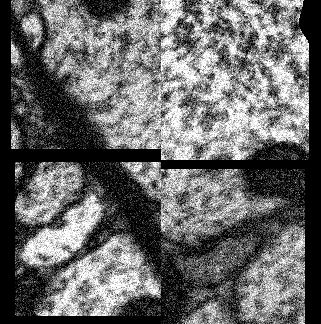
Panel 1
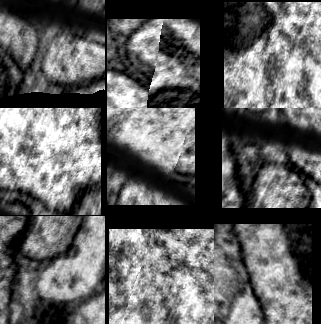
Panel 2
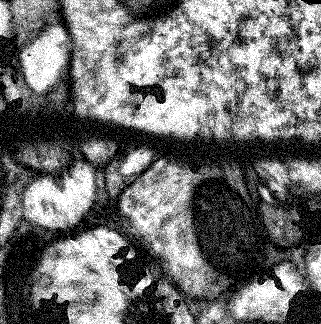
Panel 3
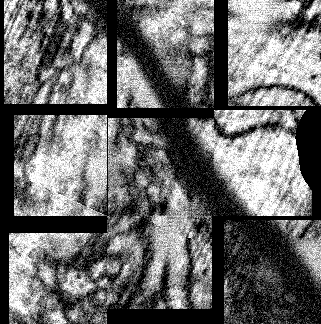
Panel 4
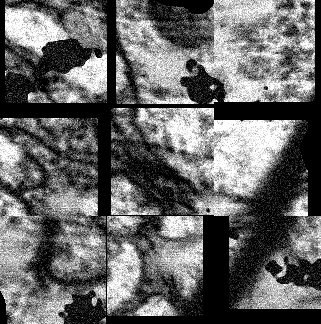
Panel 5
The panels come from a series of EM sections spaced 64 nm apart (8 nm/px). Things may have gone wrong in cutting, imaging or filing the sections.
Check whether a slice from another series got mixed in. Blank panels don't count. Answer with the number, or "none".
4

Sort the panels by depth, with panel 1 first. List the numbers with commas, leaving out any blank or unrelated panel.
1, 2, 3, 5

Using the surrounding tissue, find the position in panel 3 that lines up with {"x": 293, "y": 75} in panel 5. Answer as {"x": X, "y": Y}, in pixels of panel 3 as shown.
{"x": 238, "y": 108}

